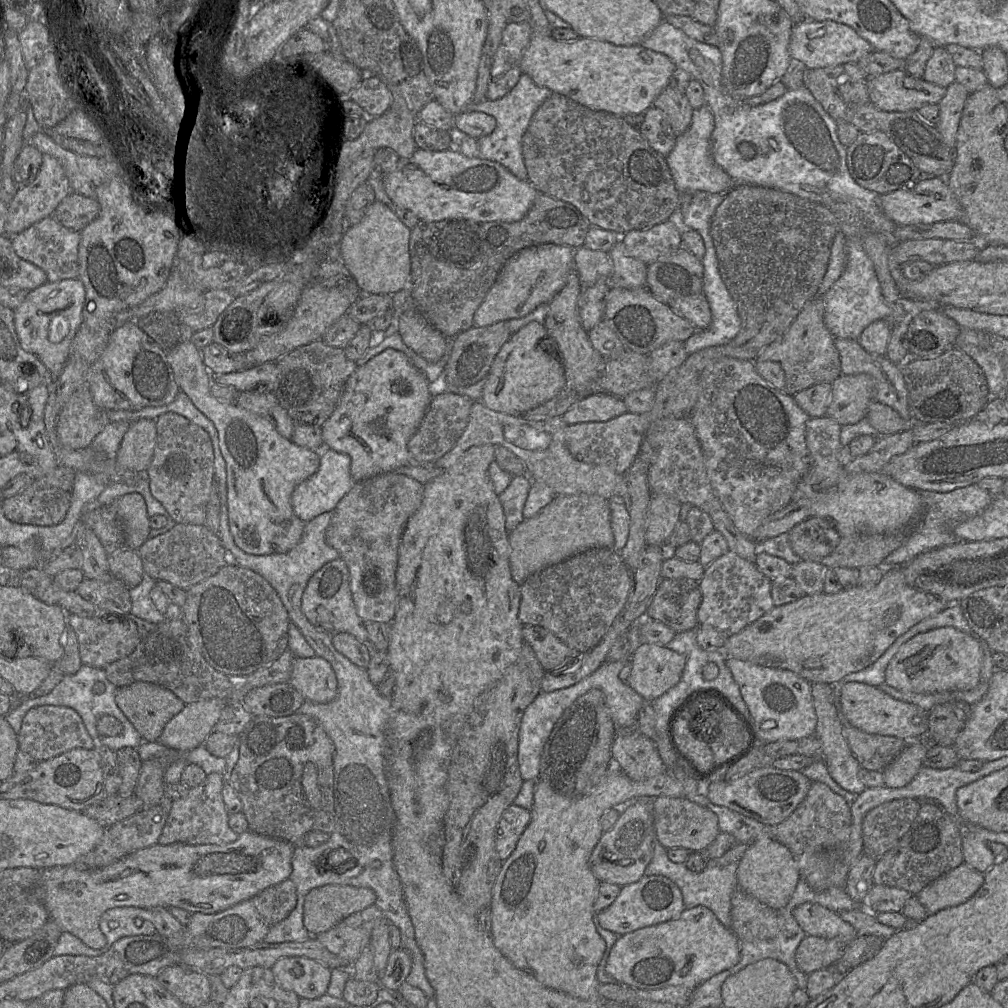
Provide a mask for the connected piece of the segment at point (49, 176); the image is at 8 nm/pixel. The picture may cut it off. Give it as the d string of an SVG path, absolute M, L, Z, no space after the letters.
M43 154L42 164L35 179L25 187L18 188L8 205L4 235L15 236L41 219L52 216L60 202L71 192L69 179L60 161L49 154Z

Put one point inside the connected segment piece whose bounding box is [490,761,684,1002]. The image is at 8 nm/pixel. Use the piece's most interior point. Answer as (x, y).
(542, 913)

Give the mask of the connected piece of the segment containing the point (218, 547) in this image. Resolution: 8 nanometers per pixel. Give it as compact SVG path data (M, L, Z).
M177 523L164 534L148 538L138 549L143 569L156 581L164 580L188 590L228 564L227 551L219 537L203 525Z

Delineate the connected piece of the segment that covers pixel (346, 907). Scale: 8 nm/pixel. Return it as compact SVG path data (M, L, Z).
M328 884L312 889L305 897L303 923L311 936L339 924L353 913L373 905L375 892L367 887Z

